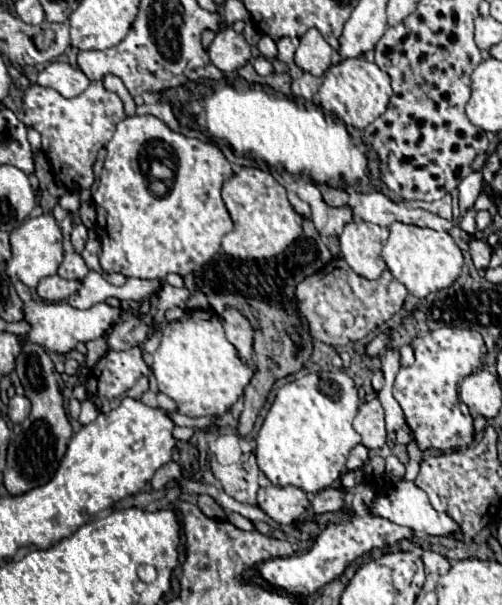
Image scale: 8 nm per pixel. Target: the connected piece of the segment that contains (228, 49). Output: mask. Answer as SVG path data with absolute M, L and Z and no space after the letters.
M230 25L224 31L216 33L216 39L208 47L208 55L210 55L210 61L224 73L240 69L252 57L250 45Z

